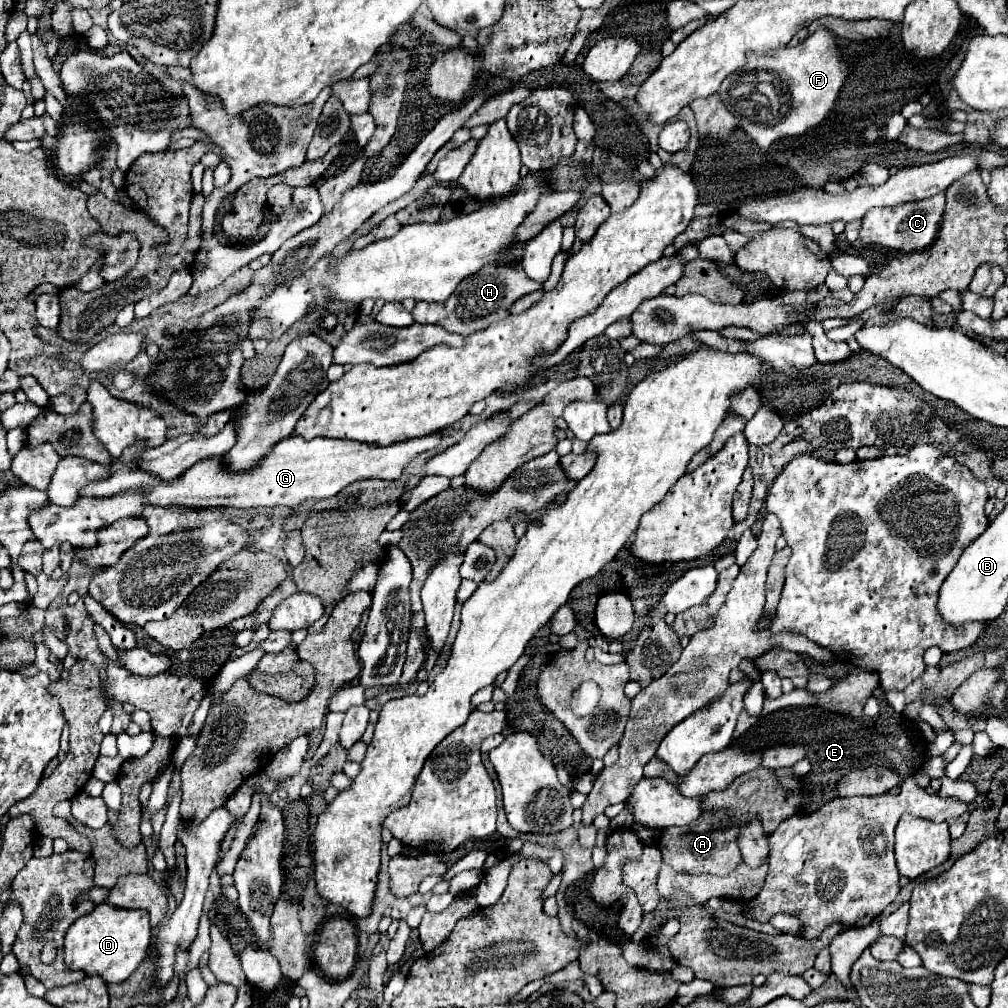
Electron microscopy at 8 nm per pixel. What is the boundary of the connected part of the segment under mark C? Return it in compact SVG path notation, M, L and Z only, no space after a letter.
M942 193L942 195L934 195L930 199L902 203L898 207L870 209L870 213L866 213L866 217L862 219L862 229L860 229L858 239L864 245L882 245L886 249L896 249L896 251L904 251L904 253L922 251L928 245L932 245L938 235L944 205L946 205L946 201L944 201L944 193Z

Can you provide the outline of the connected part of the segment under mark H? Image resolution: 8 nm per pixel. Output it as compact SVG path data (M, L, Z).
M486 265L482 271L478 271L472 277L466 277L458 289L448 297L448 301L444 301L442 305L438 303L426 303L426 301L418 301L416 307L412 309L412 317L416 323L428 323L428 325L442 325L446 327L446 331L454 331L454 333L462 333L462 335L470 335L474 331L486 329L490 323L500 321L502 317L508 317L510 311L508 307L532 293L538 291L542 287L542 283L530 281L526 277L526 273L522 273L522 265L510 267L498 267L498 265Z

